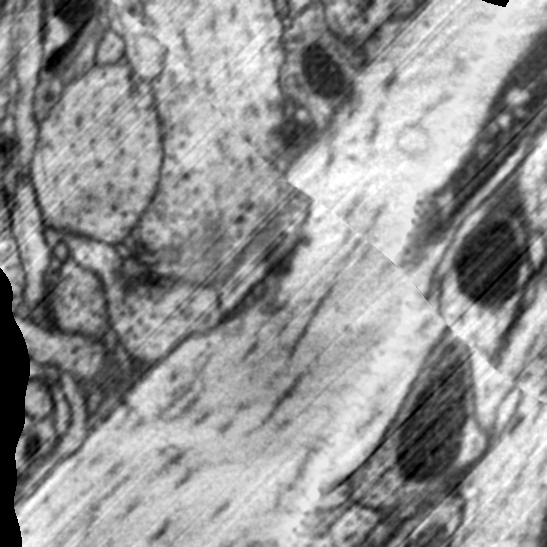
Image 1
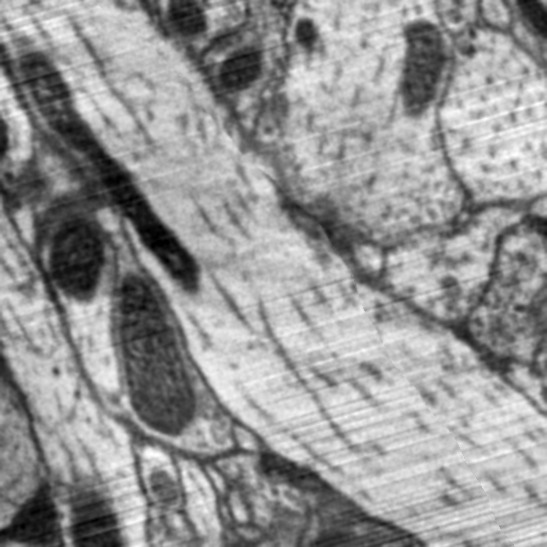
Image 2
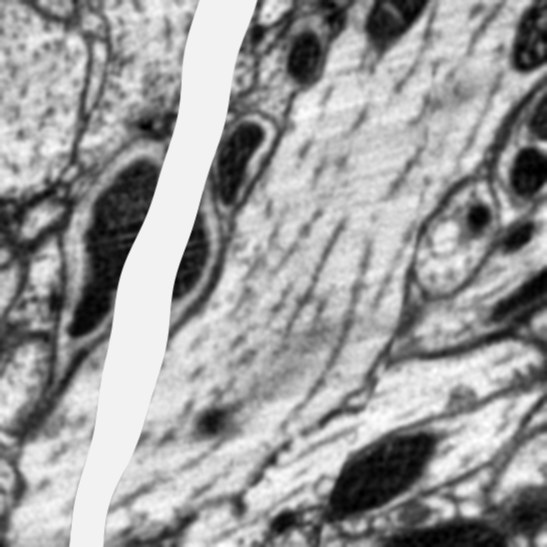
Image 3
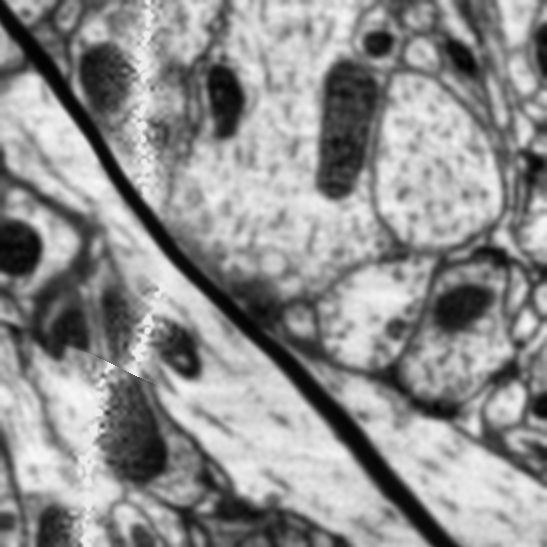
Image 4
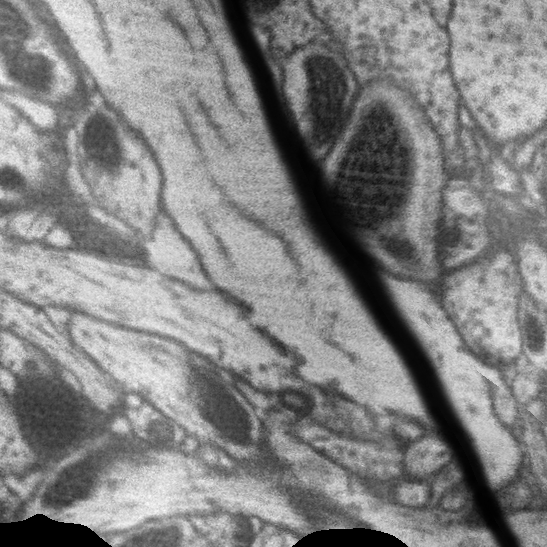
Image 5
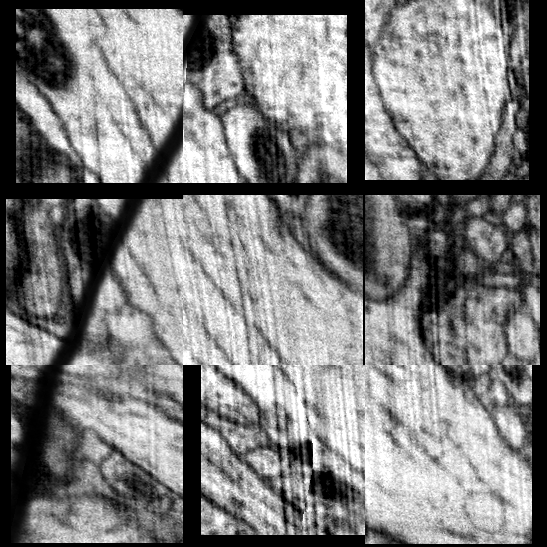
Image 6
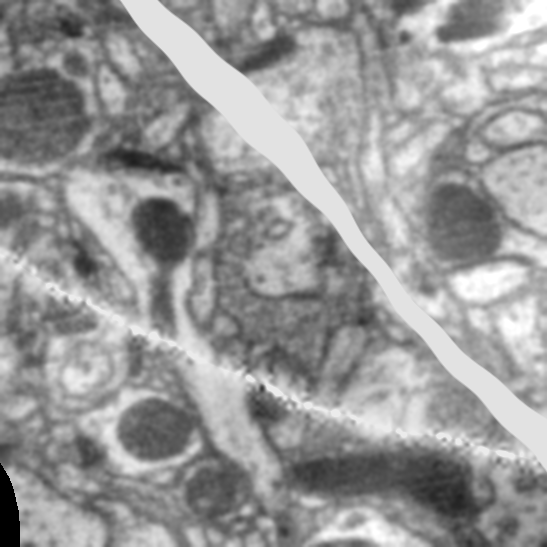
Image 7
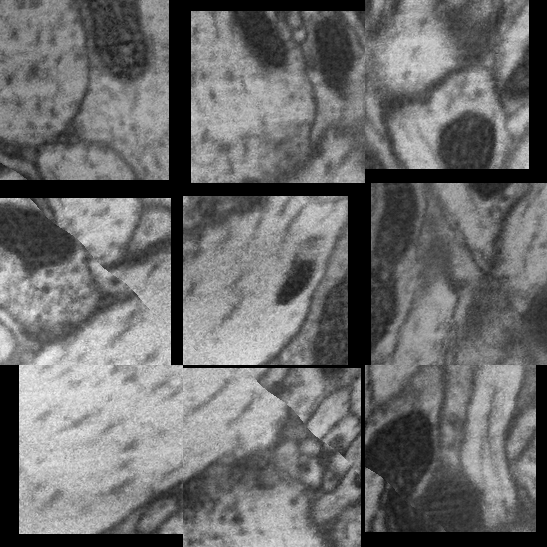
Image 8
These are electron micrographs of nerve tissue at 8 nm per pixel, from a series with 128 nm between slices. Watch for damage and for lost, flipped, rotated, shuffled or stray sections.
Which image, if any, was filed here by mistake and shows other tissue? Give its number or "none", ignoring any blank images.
7

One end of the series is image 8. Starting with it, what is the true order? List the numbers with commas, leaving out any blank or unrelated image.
8, 4, 2, 1, 6, 5, 3

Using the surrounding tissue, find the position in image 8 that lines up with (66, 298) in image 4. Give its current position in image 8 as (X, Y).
(442, 214)

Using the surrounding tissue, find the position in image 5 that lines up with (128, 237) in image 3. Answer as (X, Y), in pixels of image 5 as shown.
(372, 177)

